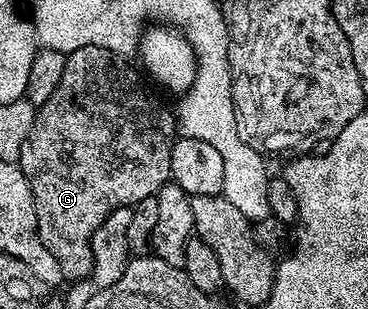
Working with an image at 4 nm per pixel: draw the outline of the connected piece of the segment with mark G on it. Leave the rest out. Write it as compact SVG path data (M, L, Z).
M80 47L76 51L72 51L64 63L64 75L60 75L60 87L56 87L56 91L52 91L52 99L48 99L48 103L44 103L35 112L32 127L24 139L22 150L18 153L16 164L18 168L24 171L28 183L32 187L32 195L36 203L38 234L44 243L44 247L48 247L48 251L52 251L52 259L56 259L56 263L60 263L63 278L70 283L83 281L92 271L94 256L92 255L90 240L94 232L100 227L100 223L104 223L104 219L108 219L108 215L112 215L120 207L125 205L133 207L140 199L155 196L159 187L171 180L172 147L176 140L175 114L172 112L171 106L169 109L160 98L153 97L150 94L149 87L142 82L143 74L137 68L134 70L129 65L130 63L127 58L120 56L119 53L113 53L104 47Z

